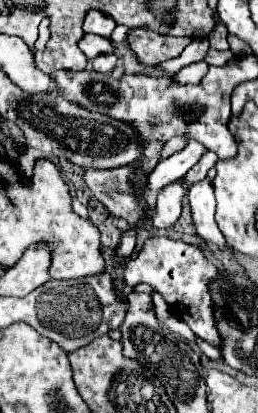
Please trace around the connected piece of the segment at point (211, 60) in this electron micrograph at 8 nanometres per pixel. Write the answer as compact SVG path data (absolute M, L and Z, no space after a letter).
M210 49L208 55L204 57L204 61L208 65L224 65L230 57L234 57L230 51L216 51L216 49Z

